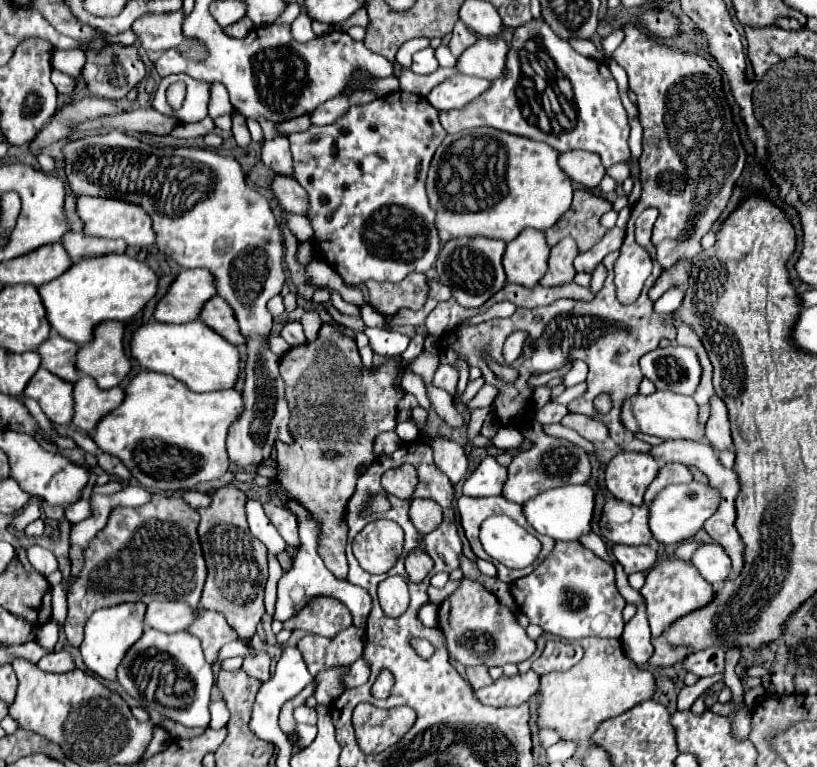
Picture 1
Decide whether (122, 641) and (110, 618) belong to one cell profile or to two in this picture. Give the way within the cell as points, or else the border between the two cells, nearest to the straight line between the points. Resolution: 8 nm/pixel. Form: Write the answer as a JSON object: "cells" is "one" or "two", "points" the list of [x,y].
{"cells":"one","points":[[114,630]]}

